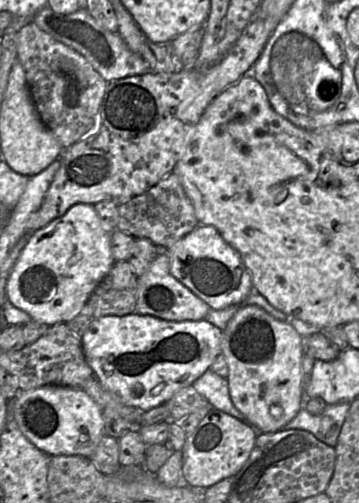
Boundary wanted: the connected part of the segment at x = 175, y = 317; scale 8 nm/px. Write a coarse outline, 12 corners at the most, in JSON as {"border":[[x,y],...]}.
{"border":[[157,255],[138,277],[135,313],[176,322],[211,308]]}

